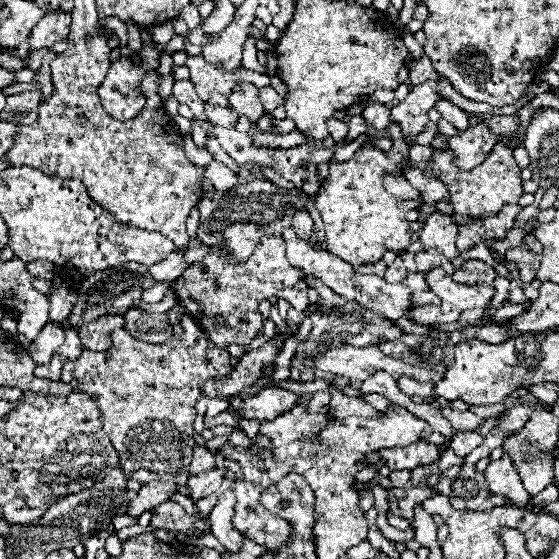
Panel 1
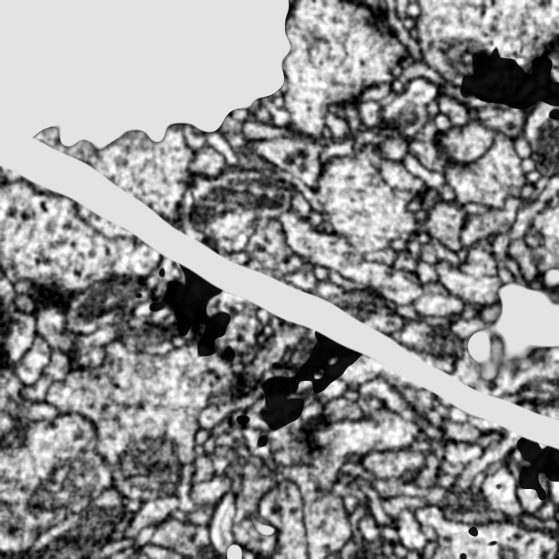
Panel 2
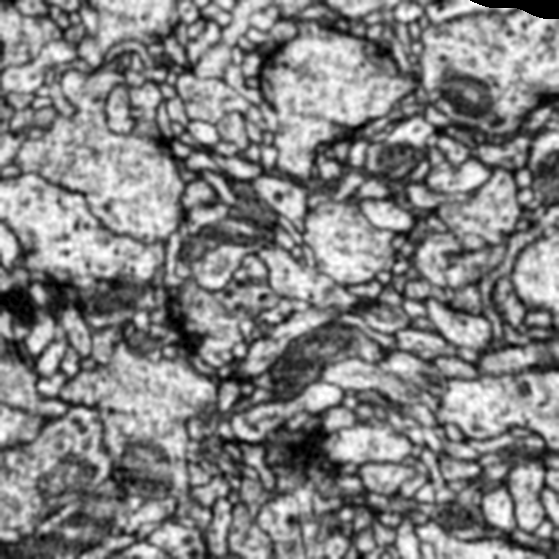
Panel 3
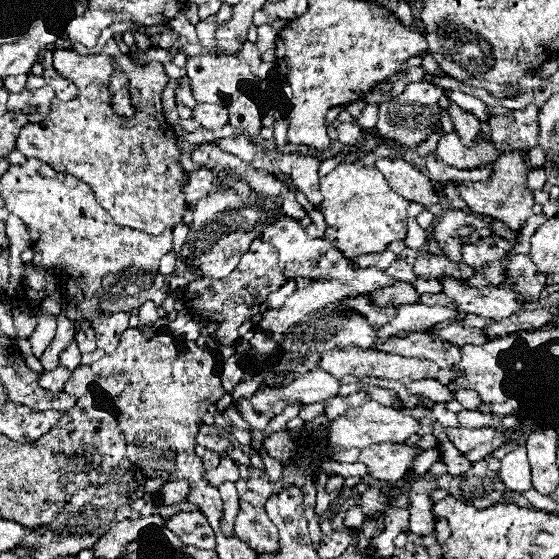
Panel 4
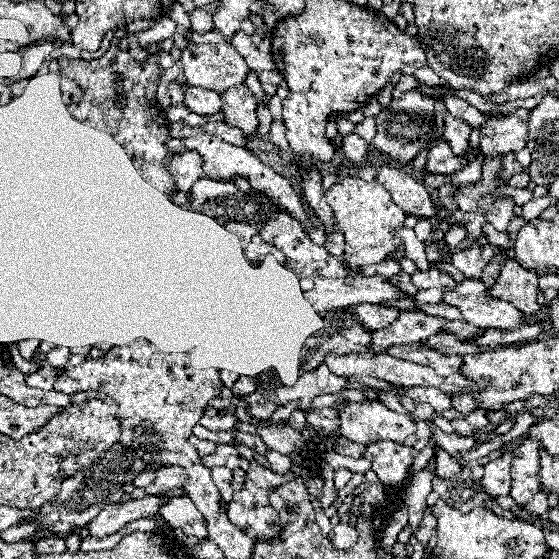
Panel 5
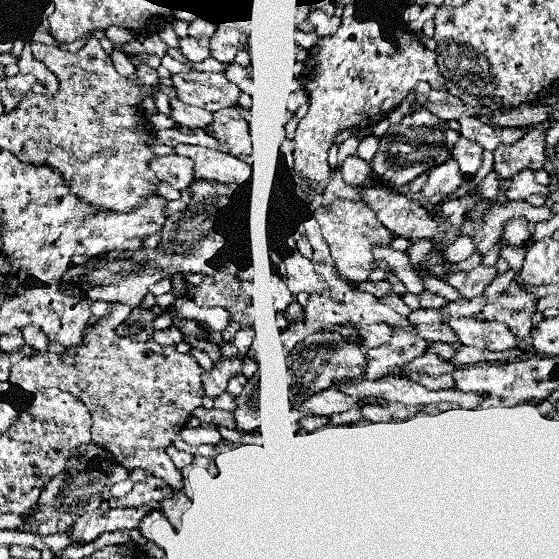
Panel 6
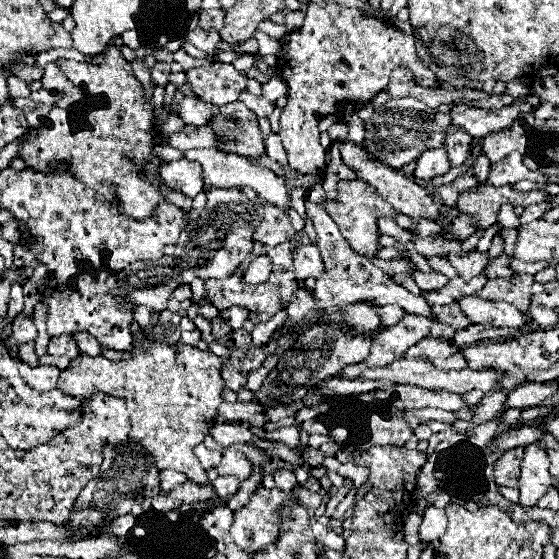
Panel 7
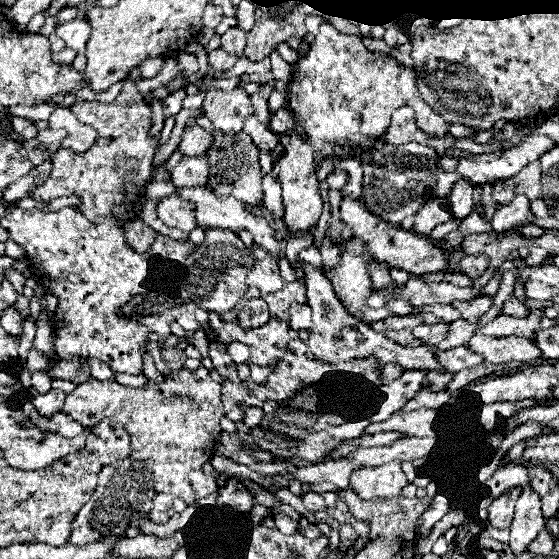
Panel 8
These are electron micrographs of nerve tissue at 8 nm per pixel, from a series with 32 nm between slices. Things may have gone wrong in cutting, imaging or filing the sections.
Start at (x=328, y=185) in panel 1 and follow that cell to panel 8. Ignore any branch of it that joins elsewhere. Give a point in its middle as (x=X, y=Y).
(x=350, y=281)

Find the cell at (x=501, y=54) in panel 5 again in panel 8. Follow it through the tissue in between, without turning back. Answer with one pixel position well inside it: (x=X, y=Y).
(x=506, y=62)

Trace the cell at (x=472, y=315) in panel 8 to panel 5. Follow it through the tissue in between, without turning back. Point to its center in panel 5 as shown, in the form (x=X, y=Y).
(x=470, y=263)

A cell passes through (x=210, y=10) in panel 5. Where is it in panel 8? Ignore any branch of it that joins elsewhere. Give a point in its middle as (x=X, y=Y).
(x=220, y=61)

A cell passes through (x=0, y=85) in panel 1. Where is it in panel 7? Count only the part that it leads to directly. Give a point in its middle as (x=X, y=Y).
(x=17, y=88)

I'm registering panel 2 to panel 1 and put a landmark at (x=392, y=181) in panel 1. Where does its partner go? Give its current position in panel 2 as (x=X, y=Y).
(x=393, y=172)

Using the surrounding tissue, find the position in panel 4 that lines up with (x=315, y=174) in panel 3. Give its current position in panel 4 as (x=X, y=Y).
(x=331, y=135)

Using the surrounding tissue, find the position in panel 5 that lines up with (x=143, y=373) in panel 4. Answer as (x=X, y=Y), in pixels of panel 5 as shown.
(x=140, y=370)

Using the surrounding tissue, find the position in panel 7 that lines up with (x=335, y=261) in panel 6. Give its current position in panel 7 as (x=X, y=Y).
(x=346, y=241)

